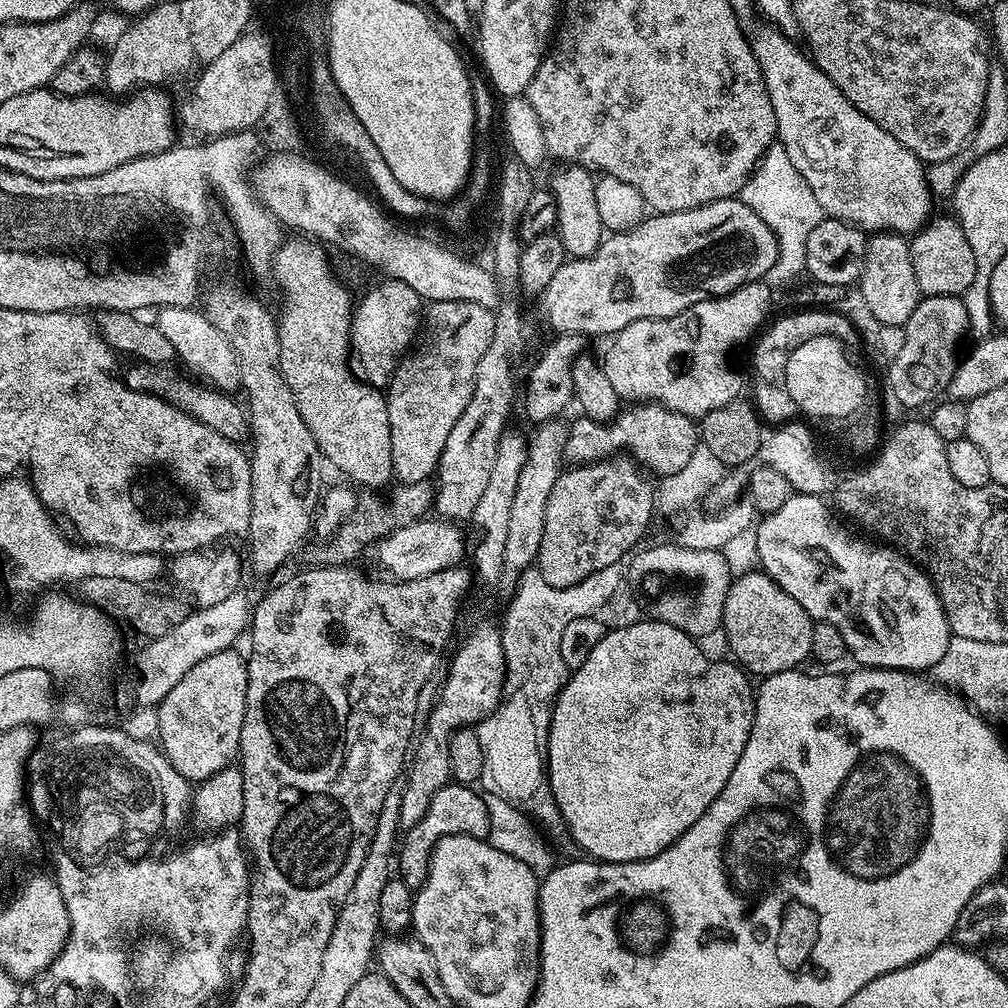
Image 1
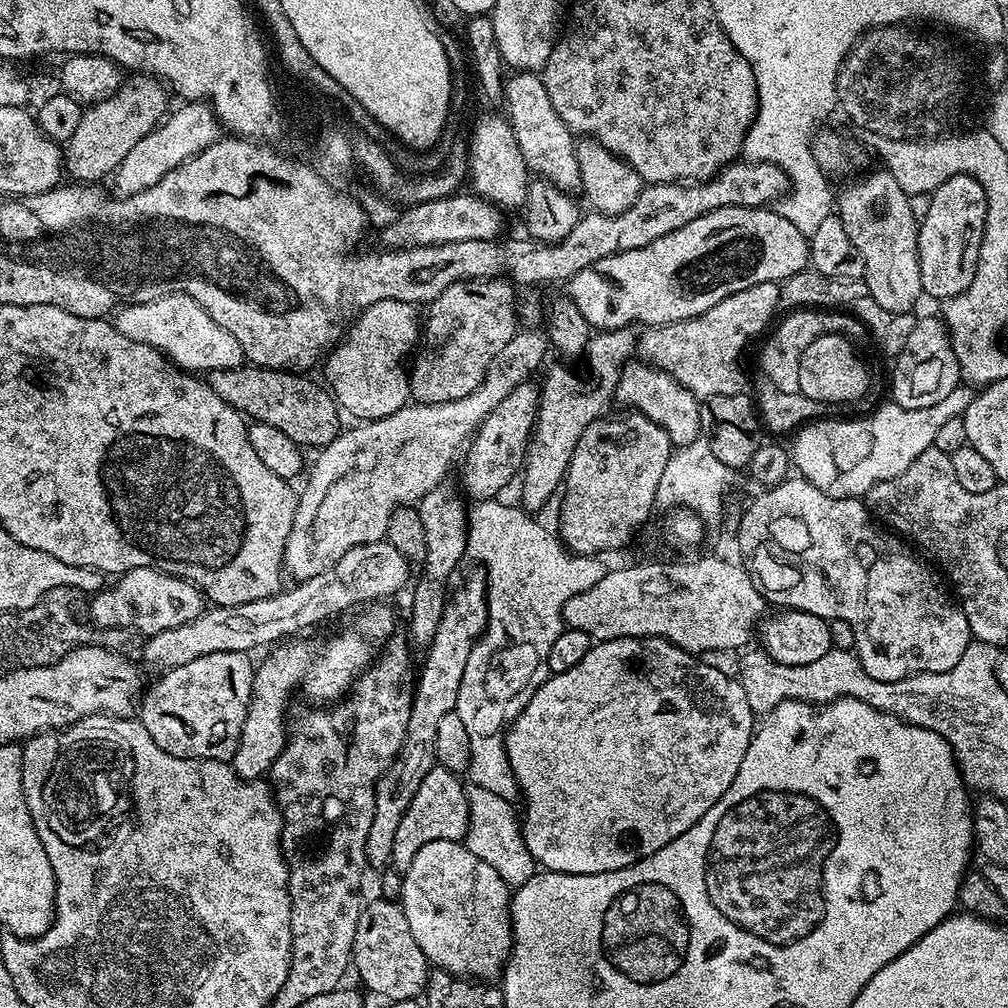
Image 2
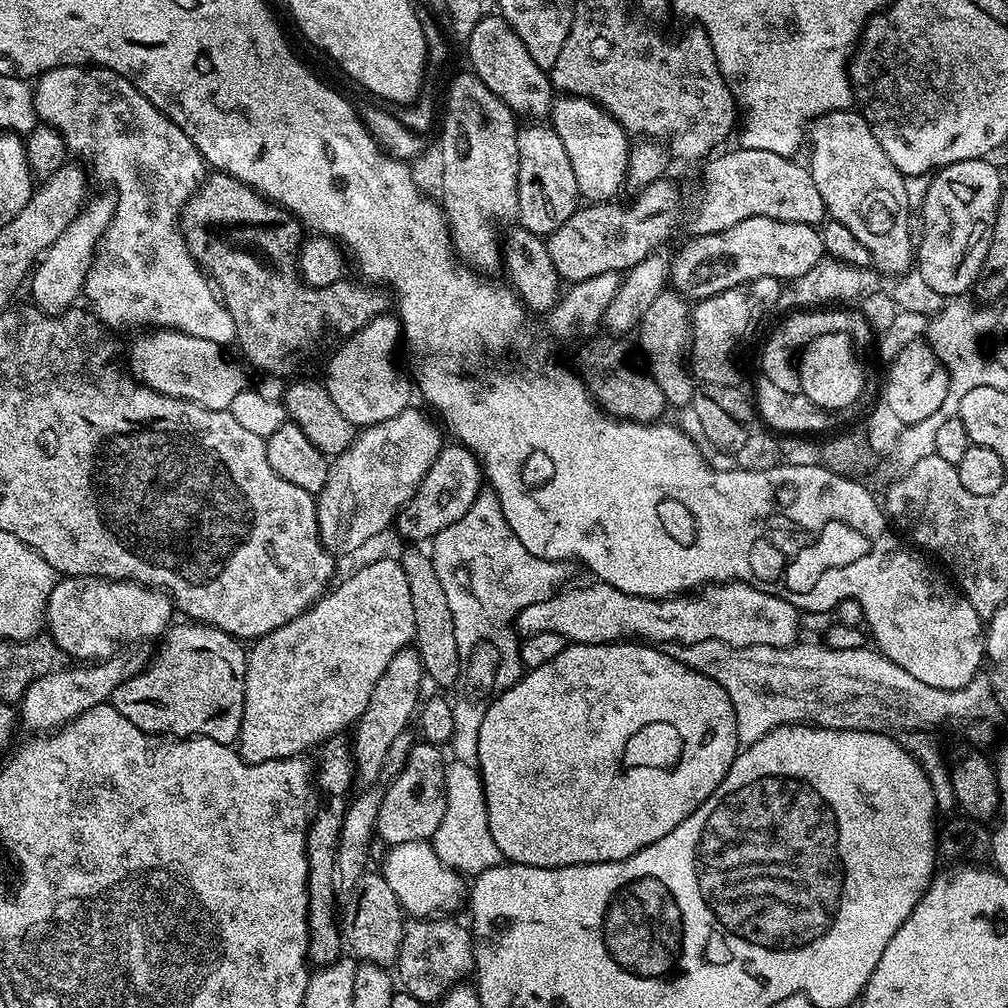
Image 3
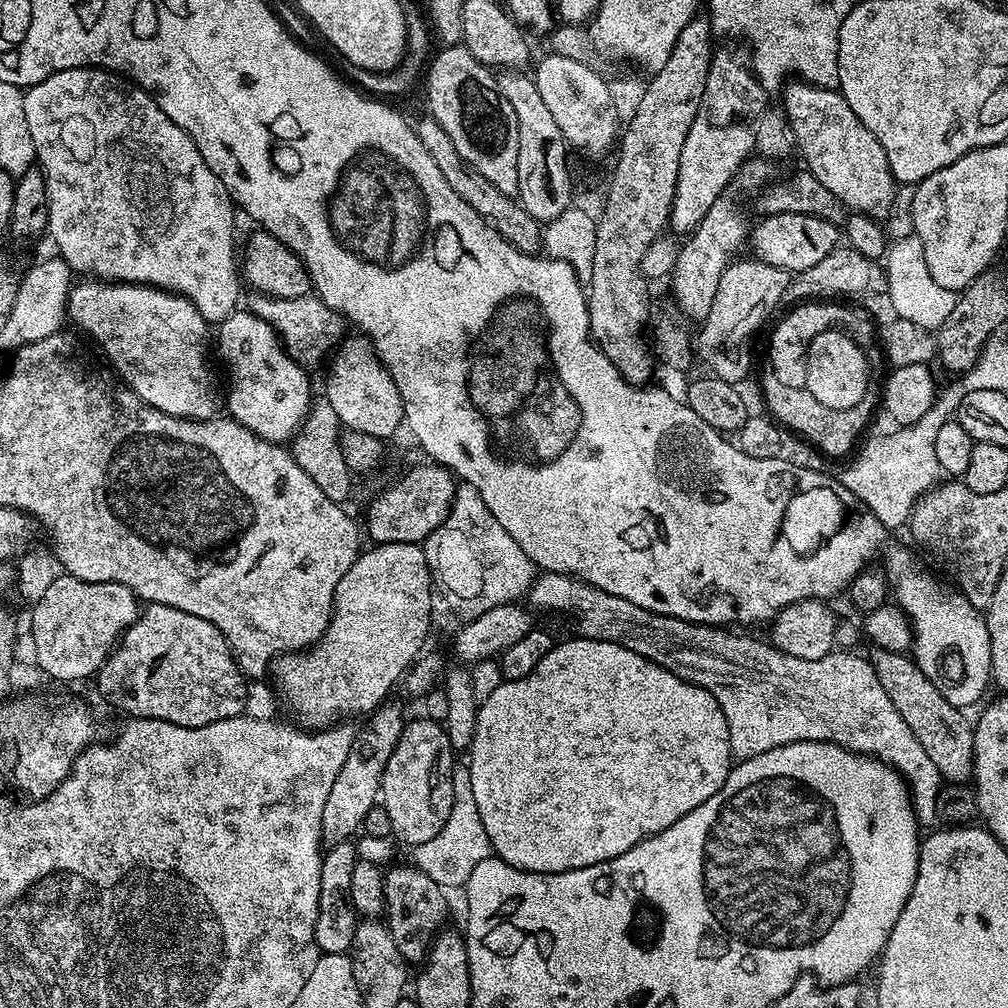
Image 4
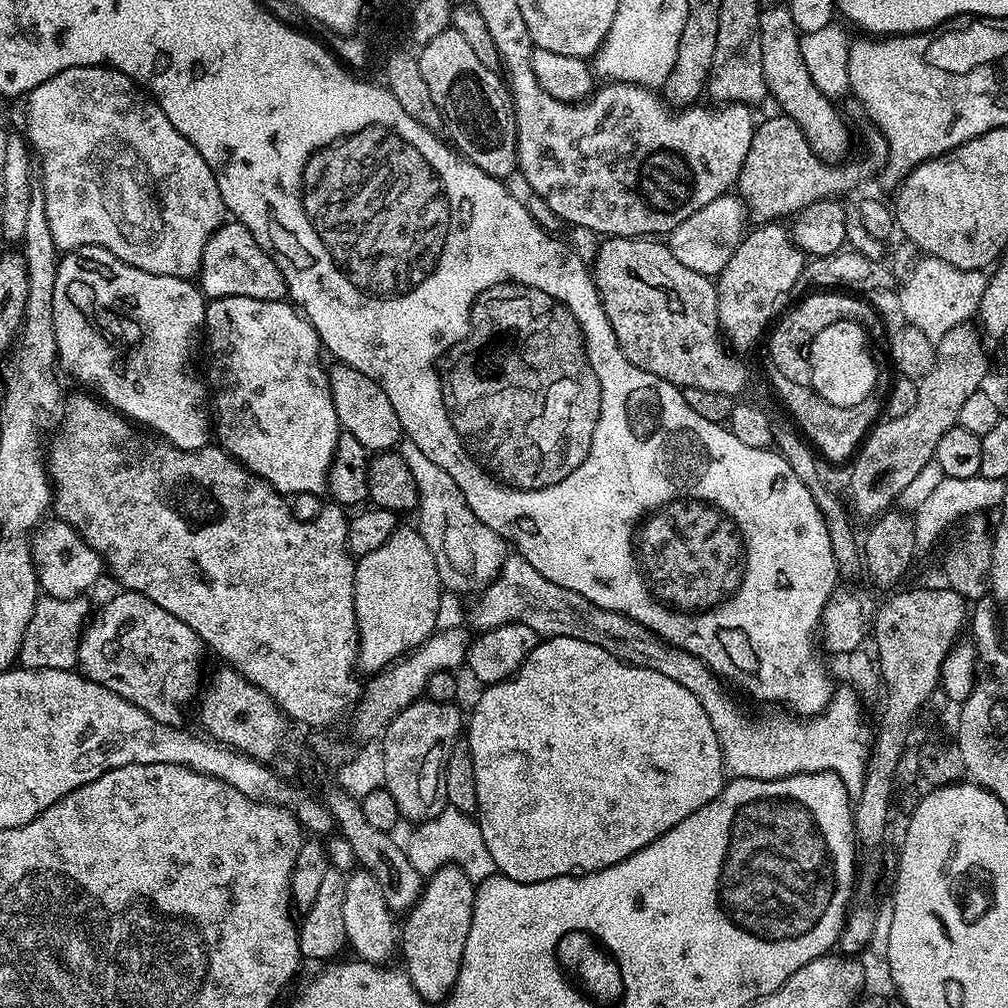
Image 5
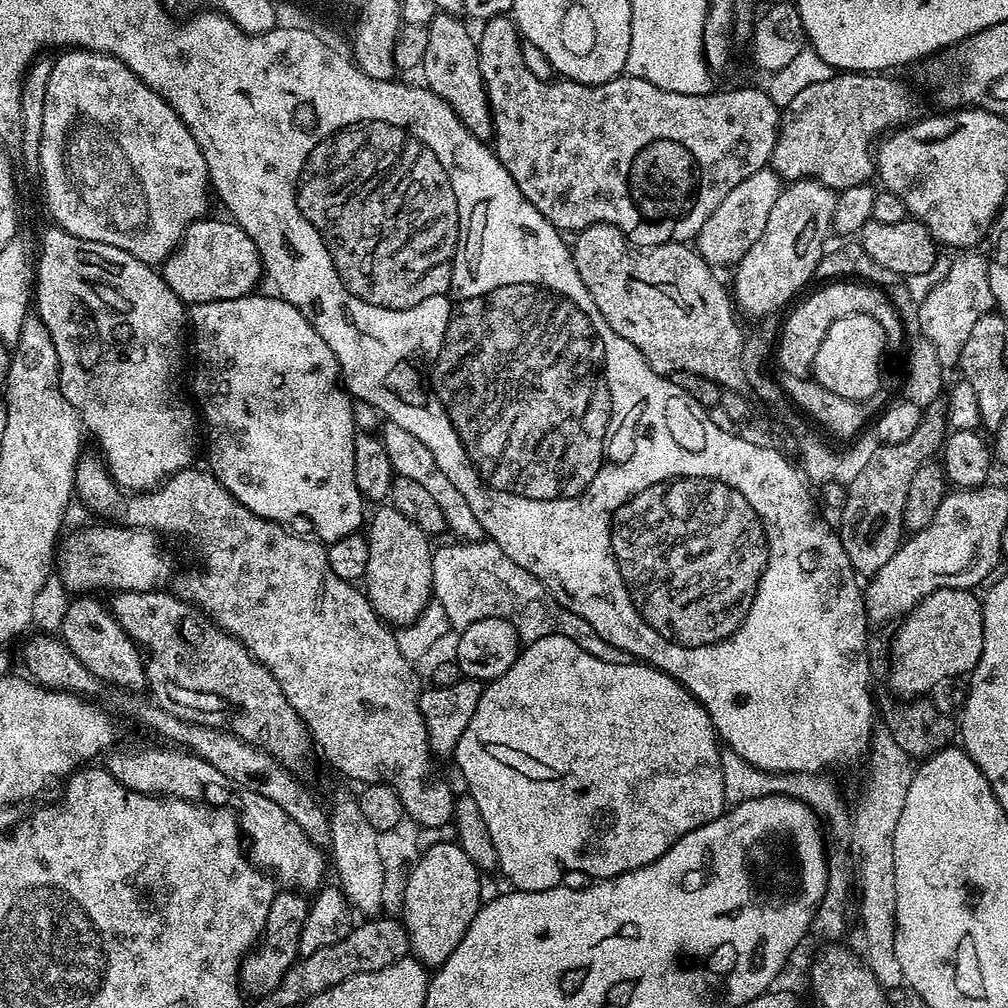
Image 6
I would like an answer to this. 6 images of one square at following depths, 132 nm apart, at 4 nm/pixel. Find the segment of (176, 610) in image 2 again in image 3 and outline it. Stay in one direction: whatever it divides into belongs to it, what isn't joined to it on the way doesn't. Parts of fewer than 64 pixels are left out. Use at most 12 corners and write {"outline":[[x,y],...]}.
{"outline":[[102,576],[59,579],[46,632],[96,662],[167,633],[171,596]]}

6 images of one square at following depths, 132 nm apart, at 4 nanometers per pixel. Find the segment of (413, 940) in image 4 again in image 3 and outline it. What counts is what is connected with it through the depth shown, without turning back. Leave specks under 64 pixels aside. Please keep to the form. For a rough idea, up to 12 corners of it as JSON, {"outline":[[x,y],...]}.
{"outline":[[456,920],[405,923],[394,965],[413,1001],[435,1005],[476,971]]}

